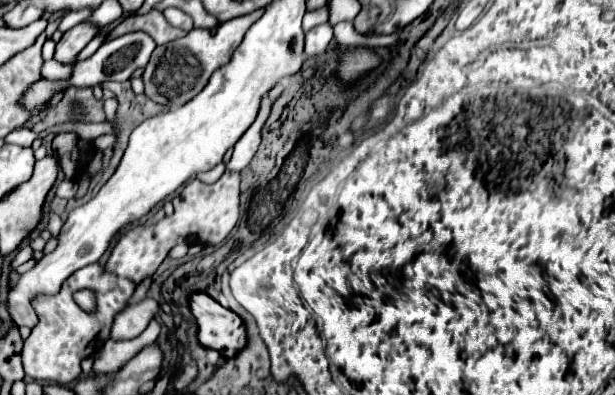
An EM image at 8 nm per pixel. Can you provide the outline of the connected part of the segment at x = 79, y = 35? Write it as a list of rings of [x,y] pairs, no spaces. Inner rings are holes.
[[[89,21],[77,23],[75,27],[63,33],[55,49],[55,59],[61,63],[71,63],[77,57],[77,53],[97,35],[97,31],[99,27],[95,23],[89,23]]]

